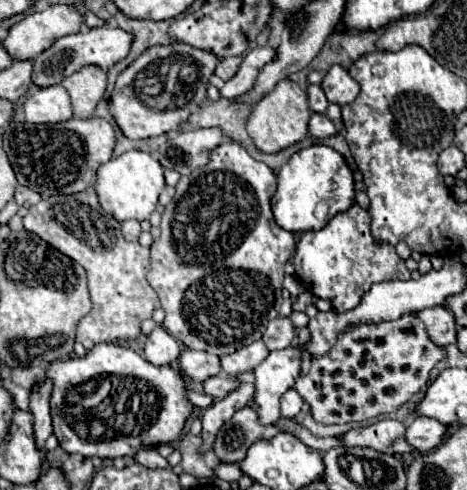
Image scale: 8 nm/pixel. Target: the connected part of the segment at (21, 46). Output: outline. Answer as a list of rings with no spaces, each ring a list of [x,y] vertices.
[[[52,5],[46,11],[32,13],[28,17],[24,17],[20,23],[12,25],[6,39],[2,41],[2,47],[6,49],[6,53],[10,53],[10,57],[14,61],[32,61],[38,53],[46,51],[58,37],[78,33],[82,29],[82,25],[84,25],[84,17],[76,9],[72,9],[68,5]]]

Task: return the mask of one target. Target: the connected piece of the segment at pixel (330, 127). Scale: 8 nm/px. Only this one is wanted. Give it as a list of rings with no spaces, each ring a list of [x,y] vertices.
[[[312,113],[312,115],[310,115],[308,131],[310,131],[312,137],[324,139],[324,137],[334,135],[334,133],[336,133],[336,127],[334,127],[334,123],[332,123],[326,115],[322,115],[322,113]]]

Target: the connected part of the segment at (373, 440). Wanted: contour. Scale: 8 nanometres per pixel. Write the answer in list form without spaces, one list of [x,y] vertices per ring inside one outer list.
[[[382,419],[368,427],[354,427],[338,435],[338,439],[342,441],[344,447],[370,447],[390,455],[414,453],[414,449],[404,439],[404,431],[406,427],[400,421]]]

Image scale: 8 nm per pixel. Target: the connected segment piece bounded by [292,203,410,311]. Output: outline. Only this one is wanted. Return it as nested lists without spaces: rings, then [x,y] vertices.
[[[358,203],[344,213],[338,213],[324,229],[306,231],[296,245],[292,263],[296,277],[308,287],[308,291],[312,291],[316,297],[330,299],[336,311],[356,307],[372,283],[410,279],[410,271],[396,255],[396,249],[392,245],[374,243],[370,235],[370,215]]]

